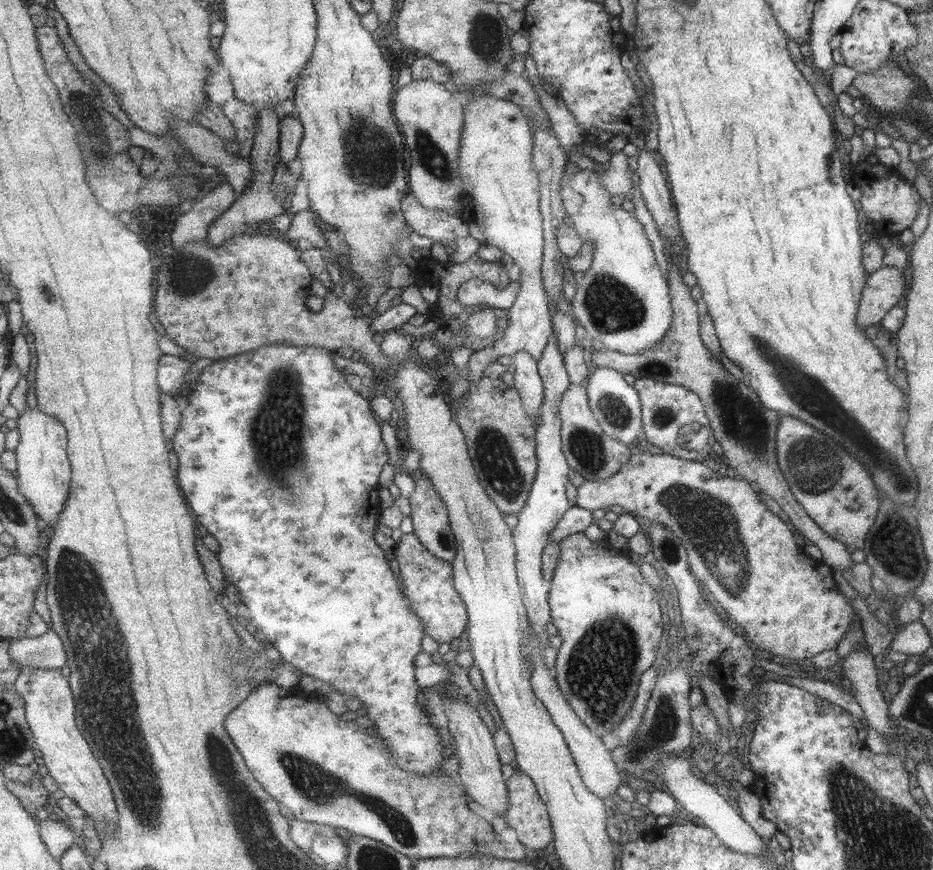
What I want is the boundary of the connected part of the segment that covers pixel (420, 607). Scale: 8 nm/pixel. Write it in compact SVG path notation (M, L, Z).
M413 533L401 535L393 548L395 562L399 565L399 574L405 587L403 595L409 602L409 609L413 611L413 615L421 620L424 635L438 644L459 639L467 628L468 613L455 590L451 564L441 560L440 557L433 556Z

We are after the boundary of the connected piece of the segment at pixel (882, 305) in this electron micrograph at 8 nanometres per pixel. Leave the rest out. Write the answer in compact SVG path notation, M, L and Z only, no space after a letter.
M881 266L866 278L860 306L856 312L858 327L879 323L905 292L903 272L893 267Z

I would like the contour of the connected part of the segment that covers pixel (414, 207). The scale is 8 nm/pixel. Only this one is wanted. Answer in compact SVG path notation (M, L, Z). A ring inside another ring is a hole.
M413 195L400 200L404 222L413 233L429 238L431 242L448 243L456 238L465 238L468 233L467 221L441 210L423 208Z

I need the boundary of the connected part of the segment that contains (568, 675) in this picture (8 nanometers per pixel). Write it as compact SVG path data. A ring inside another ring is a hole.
M583 531L562 538L559 544L559 559L548 591L550 620L561 639L554 660L554 680L576 717L601 738L610 734L631 711L639 676L655 660L657 644L663 632L661 610L653 588L639 576L638 566L619 556L617 549L607 549L589 542Z

